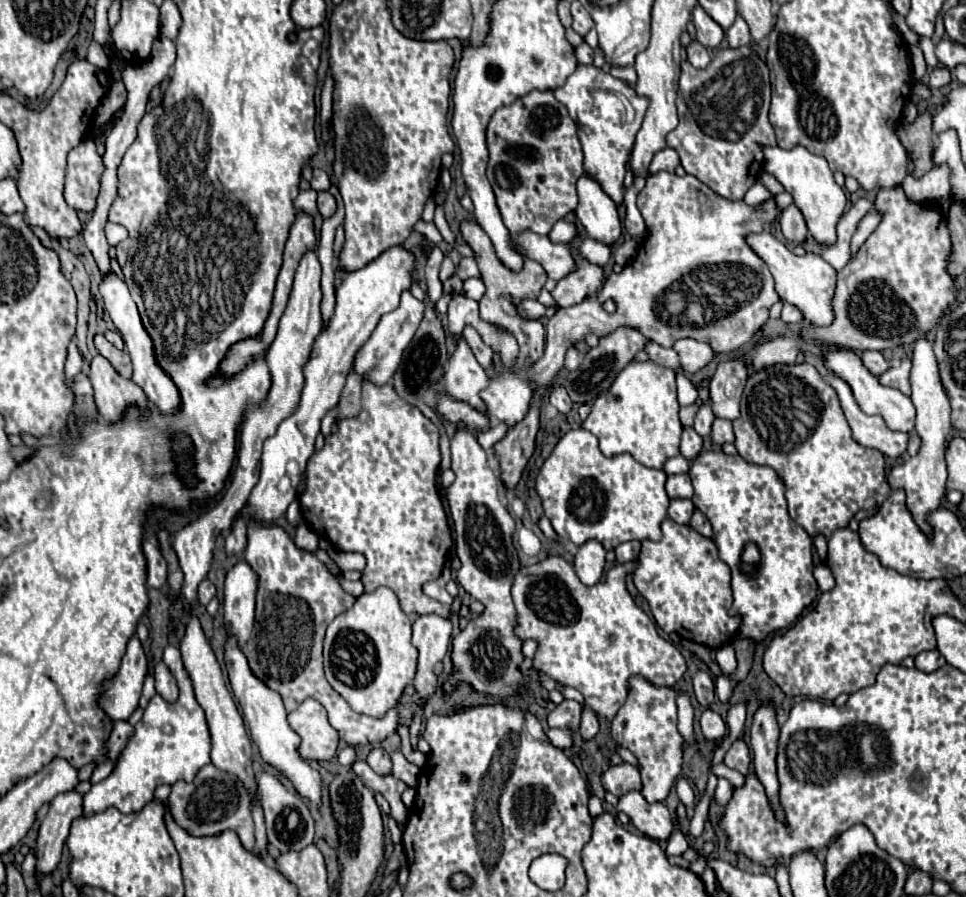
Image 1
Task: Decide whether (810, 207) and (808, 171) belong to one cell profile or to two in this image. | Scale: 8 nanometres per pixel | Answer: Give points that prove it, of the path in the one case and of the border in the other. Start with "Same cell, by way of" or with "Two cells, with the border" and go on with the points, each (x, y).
Same cell, by way of (806, 189)

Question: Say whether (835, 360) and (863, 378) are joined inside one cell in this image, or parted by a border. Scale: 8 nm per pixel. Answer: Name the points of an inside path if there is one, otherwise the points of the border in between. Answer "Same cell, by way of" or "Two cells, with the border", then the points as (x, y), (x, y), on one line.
Same cell, by way of (863, 377)

